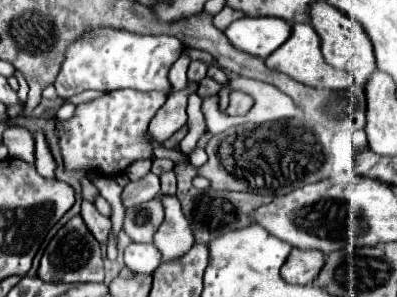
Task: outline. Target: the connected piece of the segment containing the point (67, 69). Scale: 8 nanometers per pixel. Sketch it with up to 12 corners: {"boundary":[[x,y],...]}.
{"boundary":[[93,30],[55,80],[83,90],[171,92],[175,36]]}

